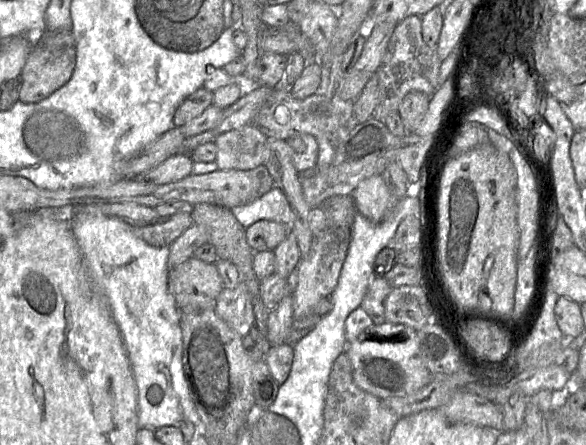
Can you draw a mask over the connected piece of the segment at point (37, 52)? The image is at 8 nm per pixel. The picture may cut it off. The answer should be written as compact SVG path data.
M46 30L37 43L34 43L20 74L22 87L19 101L22 103L38 103L64 86L72 77L77 61L76 41L72 30Z

